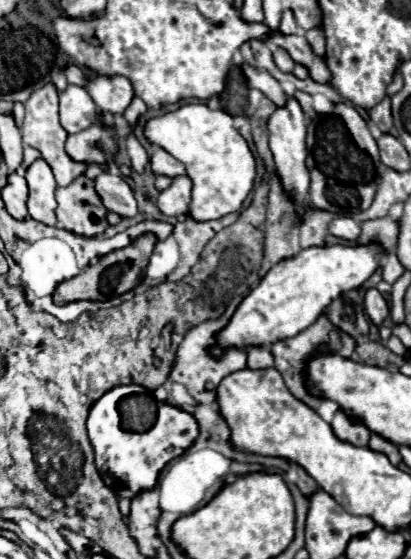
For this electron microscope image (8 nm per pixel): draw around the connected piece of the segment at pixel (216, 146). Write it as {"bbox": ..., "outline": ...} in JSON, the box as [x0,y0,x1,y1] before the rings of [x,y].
{"bbox":[144,104,256,220],"outline":[[[182,104],[172,112],[146,120],[144,136],[186,166],[192,180],[190,216],[194,220],[216,220],[236,212],[250,194],[256,164],[246,140],[234,130],[232,116],[224,110],[210,110],[206,104]]]}

